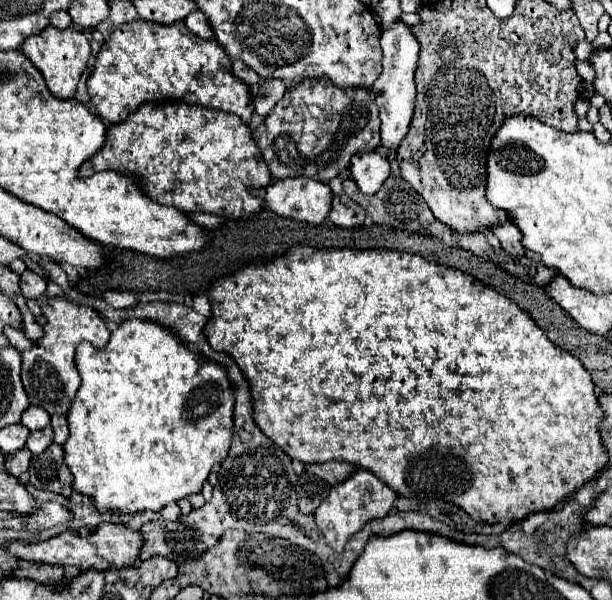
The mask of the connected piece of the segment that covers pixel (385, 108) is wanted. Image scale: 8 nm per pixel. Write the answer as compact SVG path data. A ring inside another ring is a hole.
M399 20L381 34L381 48L383 48L383 72L373 82L375 104L379 106L381 114L381 144L387 150L397 150L401 140L407 136L409 122L413 118L415 108L415 68L419 58L419 42L411 34L411 28L401 24Z

